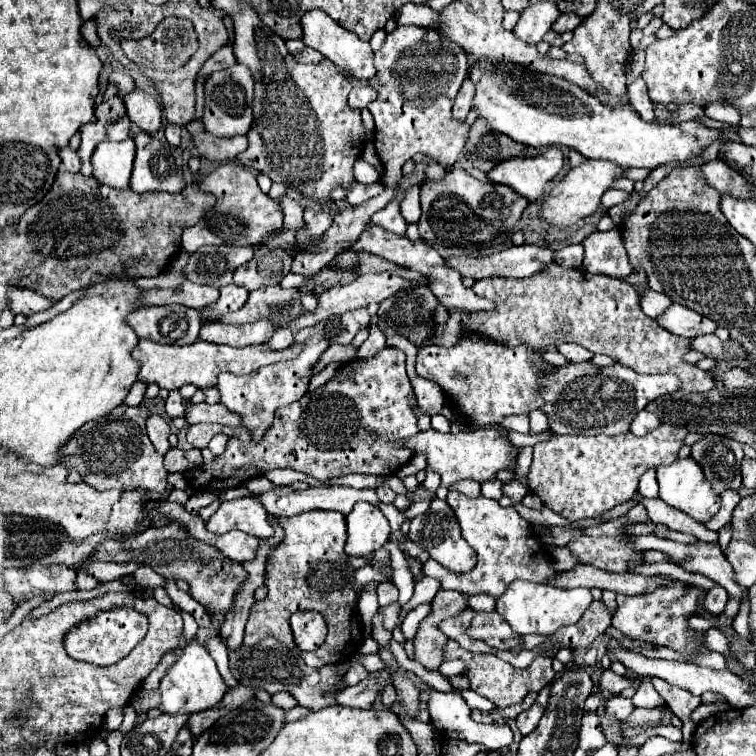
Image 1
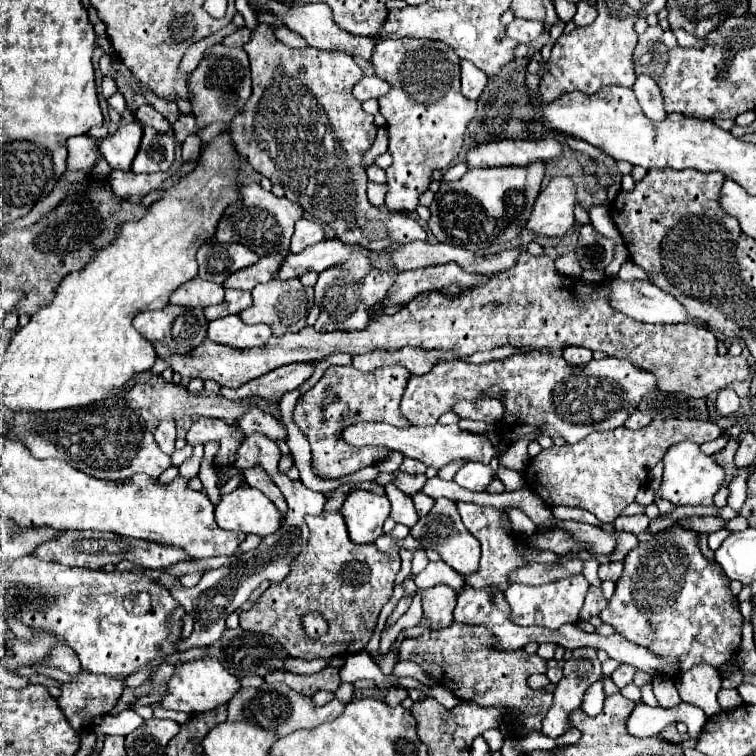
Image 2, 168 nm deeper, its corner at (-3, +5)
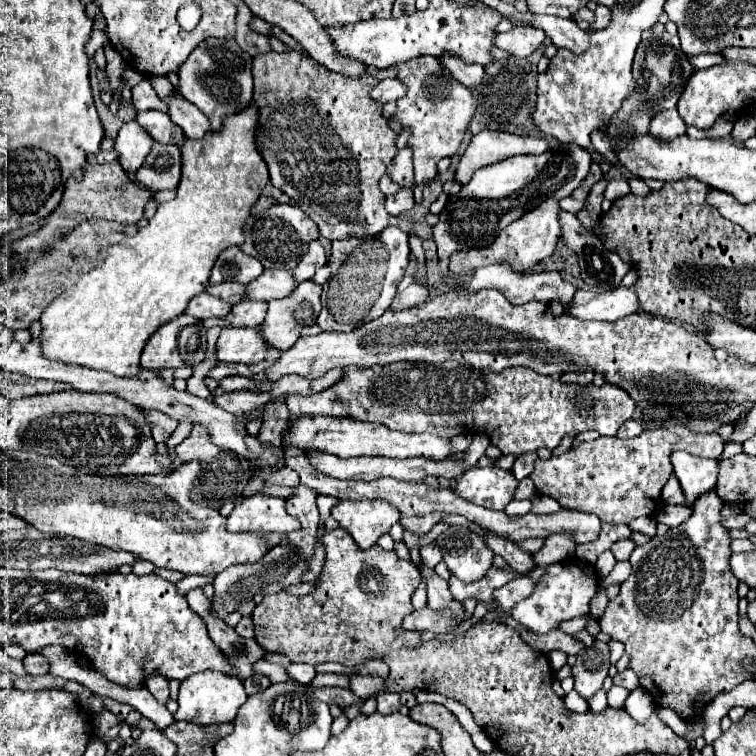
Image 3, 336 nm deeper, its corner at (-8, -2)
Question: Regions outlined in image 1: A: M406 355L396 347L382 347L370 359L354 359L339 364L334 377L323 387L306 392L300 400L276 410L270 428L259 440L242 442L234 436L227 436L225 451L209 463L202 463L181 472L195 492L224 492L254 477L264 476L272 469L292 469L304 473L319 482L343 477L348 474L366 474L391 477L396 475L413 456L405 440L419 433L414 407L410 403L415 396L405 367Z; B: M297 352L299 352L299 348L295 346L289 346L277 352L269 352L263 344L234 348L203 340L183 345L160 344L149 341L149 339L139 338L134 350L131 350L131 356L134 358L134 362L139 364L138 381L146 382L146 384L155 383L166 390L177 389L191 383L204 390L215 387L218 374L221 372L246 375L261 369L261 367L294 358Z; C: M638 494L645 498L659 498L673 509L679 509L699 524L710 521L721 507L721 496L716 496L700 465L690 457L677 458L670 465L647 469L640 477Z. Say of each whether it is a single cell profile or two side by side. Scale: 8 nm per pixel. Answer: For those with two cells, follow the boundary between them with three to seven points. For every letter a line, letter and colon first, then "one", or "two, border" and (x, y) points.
A: one
B: one
C: two, border (655, 468), (656, 482), (659, 495)

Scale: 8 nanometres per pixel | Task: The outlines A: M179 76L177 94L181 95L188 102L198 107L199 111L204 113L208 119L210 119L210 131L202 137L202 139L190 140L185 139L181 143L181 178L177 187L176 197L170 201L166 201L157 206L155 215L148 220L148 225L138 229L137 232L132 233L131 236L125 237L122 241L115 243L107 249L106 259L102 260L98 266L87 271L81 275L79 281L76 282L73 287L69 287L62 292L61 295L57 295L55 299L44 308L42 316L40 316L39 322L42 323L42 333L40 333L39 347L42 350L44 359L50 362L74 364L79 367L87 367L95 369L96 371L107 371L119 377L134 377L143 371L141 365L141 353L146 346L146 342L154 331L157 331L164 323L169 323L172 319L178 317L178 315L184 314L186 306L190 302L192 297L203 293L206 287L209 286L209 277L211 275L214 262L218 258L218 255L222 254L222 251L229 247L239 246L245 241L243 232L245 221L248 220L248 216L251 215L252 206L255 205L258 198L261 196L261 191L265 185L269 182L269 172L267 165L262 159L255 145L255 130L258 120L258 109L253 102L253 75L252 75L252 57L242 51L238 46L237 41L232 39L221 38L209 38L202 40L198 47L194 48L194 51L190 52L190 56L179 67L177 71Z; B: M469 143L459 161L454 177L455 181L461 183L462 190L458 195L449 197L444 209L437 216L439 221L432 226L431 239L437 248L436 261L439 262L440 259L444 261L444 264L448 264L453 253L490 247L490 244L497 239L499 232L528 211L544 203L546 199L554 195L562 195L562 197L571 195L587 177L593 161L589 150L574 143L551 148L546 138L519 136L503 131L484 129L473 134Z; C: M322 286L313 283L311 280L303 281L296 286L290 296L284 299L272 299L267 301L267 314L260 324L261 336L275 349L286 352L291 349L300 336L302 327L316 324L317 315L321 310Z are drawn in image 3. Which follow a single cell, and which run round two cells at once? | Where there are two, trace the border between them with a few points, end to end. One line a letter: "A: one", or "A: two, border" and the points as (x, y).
A: two, border (252, 103), (237, 113), (229, 114), (224, 119), (219, 130), (209, 132)
B: two, border (550, 148), (541, 154), (520, 154), (481, 166), (462, 185)
C: one

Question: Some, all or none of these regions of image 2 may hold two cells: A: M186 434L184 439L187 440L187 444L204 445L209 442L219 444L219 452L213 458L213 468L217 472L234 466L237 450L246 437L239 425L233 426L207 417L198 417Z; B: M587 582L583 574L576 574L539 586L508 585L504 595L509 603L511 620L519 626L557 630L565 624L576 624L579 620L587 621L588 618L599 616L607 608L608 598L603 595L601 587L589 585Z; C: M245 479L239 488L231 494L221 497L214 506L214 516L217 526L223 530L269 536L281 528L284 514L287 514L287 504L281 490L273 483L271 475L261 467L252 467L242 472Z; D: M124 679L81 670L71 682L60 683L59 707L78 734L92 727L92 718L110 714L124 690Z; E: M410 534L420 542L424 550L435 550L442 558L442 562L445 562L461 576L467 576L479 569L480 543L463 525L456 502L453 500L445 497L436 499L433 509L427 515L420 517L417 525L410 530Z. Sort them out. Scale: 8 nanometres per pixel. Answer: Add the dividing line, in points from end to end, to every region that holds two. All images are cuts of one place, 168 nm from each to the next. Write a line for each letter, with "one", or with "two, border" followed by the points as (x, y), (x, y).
A: one
B: two, border (590, 585), (579, 610), (580, 619)
C: two, border (244, 483), (246, 482), (260, 489), (283, 515)
D: one
E: one

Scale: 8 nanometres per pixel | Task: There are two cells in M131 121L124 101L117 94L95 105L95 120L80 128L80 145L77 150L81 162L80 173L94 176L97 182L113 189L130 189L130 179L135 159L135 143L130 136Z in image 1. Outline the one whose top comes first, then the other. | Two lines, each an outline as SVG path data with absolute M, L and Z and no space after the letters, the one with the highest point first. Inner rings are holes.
M117 94L107 101L95 105L95 120L80 128L80 145L77 150L81 162L80 173L92 176L91 158L102 141L122 141L131 138L131 121L124 101Z
M133 138L122 141L102 141L91 158L92 176L97 182L113 189L130 189L130 179L135 159Z

